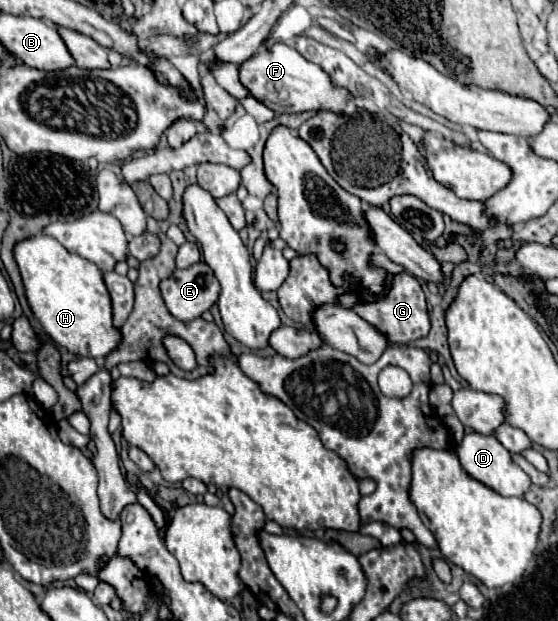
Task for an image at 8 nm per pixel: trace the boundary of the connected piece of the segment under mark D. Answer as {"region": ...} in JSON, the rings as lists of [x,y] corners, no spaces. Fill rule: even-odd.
{"region":[[[466,433],[462,443],[456,445],[456,455],[460,459],[462,469],[476,481],[484,483],[486,487],[494,489],[502,497],[524,497],[532,485],[530,477],[512,461],[510,453],[502,447],[502,443],[492,435],[480,433]]]}

